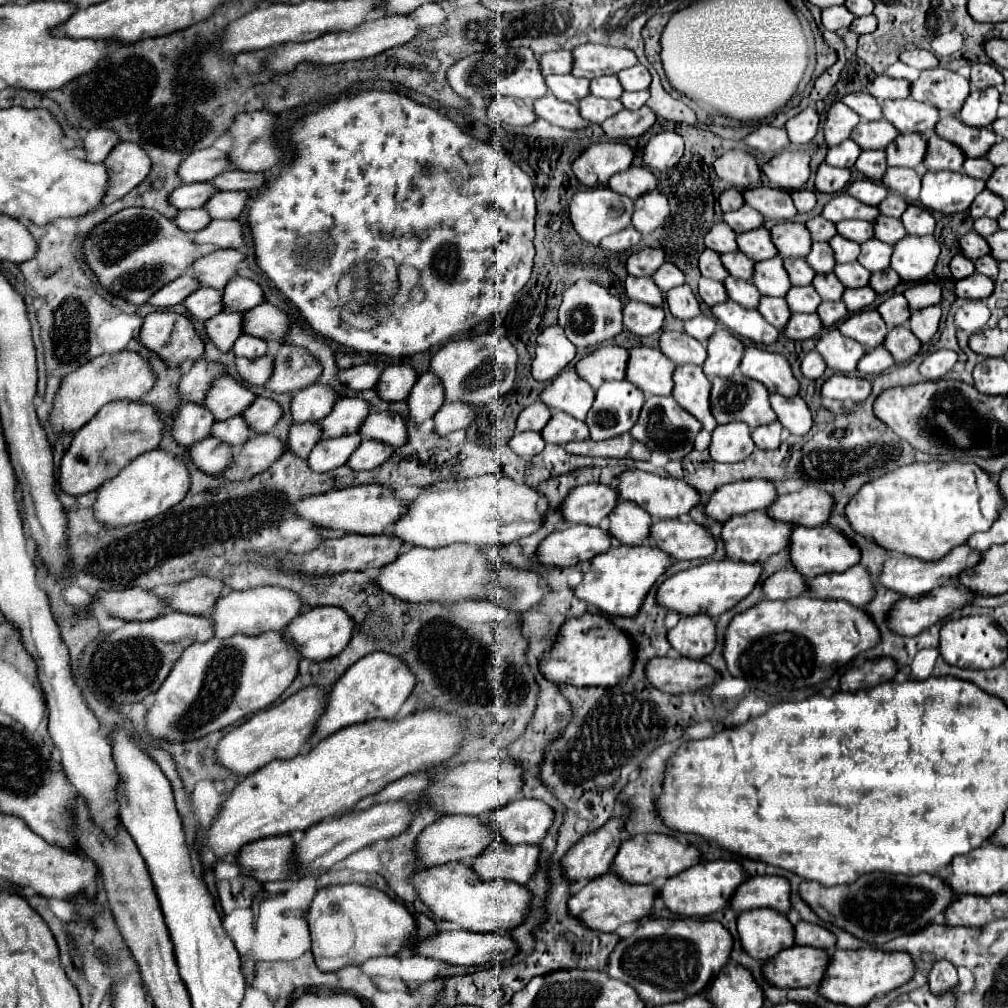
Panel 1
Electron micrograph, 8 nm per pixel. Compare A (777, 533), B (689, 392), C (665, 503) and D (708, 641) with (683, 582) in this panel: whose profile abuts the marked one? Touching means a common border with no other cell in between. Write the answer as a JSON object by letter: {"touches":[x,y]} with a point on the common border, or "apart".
{"A":{"touches":[742,560]},"B":"apart","C":"apart","D":{"touches":[700,615]}}

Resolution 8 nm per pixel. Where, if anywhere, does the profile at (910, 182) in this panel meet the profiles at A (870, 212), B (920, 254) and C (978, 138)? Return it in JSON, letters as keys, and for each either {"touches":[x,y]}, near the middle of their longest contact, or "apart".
{"A":"apart","B":"apart","C":"apart"}

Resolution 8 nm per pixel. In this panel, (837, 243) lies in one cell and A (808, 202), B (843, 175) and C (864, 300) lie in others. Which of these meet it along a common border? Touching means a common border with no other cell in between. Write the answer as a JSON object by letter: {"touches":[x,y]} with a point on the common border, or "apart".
{"A":"apart","B":"apart","C":"apart"}

